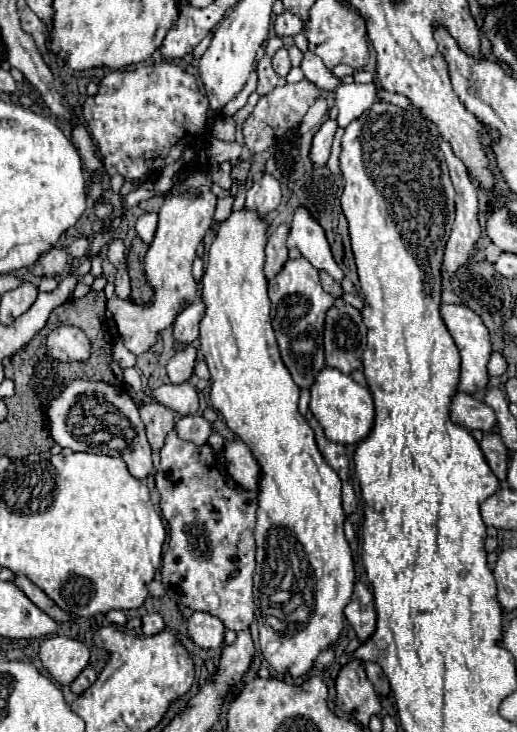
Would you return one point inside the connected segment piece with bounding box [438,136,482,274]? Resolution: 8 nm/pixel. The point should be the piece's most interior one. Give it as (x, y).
(460, 246)

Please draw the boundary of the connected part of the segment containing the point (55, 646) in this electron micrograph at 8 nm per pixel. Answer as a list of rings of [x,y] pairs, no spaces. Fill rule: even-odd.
[[[50,636],[40,644],[40,660],[58,684],[70,684],[88,666],[88,648],[66,636]]]

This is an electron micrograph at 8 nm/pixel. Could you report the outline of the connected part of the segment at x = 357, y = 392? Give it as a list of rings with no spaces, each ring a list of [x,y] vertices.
[[[322,368],[314,386],[310,388],[310,410],[324,428],[324,434],[332,442],[358,444],[362,442],[374,426],[374,402],[368,388],[352,380],[352,376],[342,374],[336,368]]]

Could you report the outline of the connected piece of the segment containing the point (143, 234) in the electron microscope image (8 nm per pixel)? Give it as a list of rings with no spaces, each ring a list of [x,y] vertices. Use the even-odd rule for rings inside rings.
[[[146,212],[136,220],[136,232],[146,244],[150,244],[152,238],[154,238],[156,222],[158,222],[158,214],[156,212]]]

